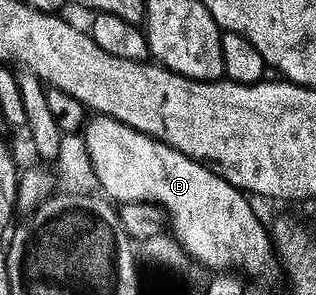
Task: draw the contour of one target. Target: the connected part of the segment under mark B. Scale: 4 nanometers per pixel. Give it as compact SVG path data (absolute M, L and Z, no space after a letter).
M93 114L82 128L82 136L87 157L91 163L91 174L96 174L96 179L100 182L99 190L117 204L138 201L156 203L160 206L166 213L171 234L189 260L197 259L202 266L212 267L213 272L233 271L243 273L245 276L264 275L271 267L277 266L278 260L272 246L269 228L256 216L251 203L253 200L239 187L230 185L230 181L214 173L211 167L205 167L197 159L191 159L178 149L122 121L111 119L109 115Z

